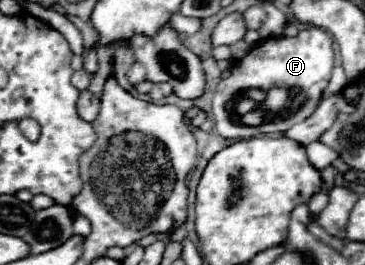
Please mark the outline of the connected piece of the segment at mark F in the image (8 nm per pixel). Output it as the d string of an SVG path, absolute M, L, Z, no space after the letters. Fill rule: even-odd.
M304 27L294 37L264 39L260 45L252 47L246 53L246 57L242 57L240 61L236 61L232 65L228 79L222 79L218 83L218 87L214 91L214 99L212 99L212 117L214 117L214 123L216 123L216 133L226 137L226 139L252 139L252 137L258 137L258 135L284 135L292 125L308 119L316 111L316 107L318 107L318 103L320 103L320 99L322 99L322 95L328 87L332 67L334 67L332 39L320 27ZM252 87L258 87L258 89L264 89L264 91L268 91L272 87L286 87L286 89L298 87L306 95L306 103L300 107L300 113L294 113L292 117L288 117L284 121L262 123L258 127L232 123L230 113L226 109L226 103L234 95L238 95L240 91L246 91L246 89L252 89Z

